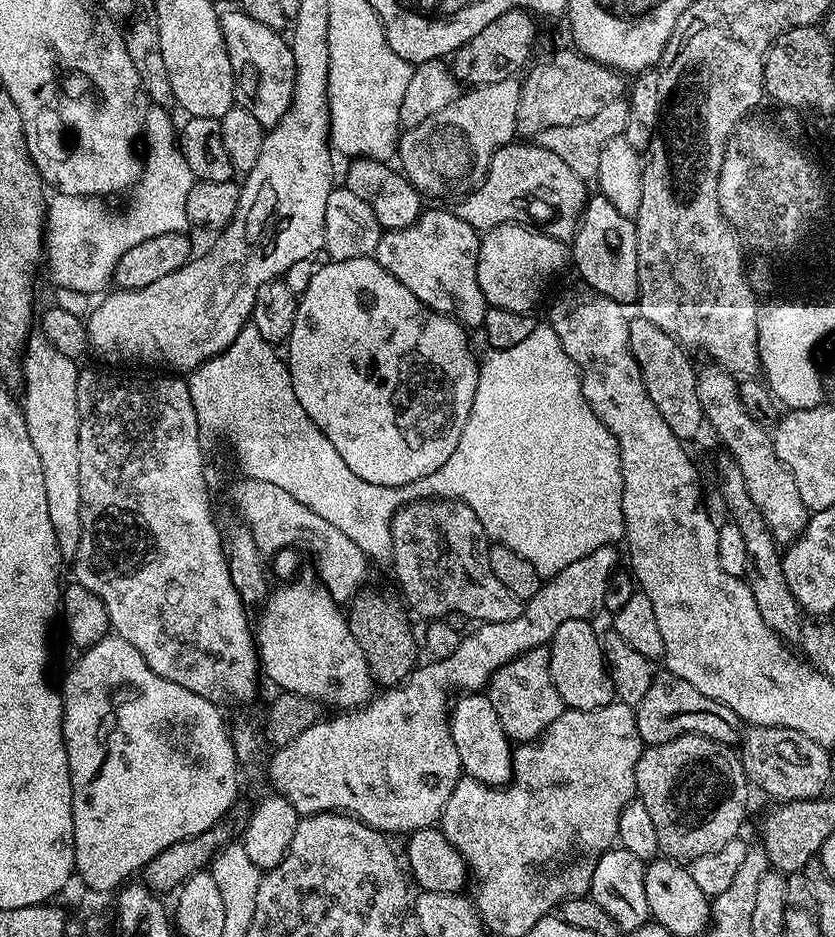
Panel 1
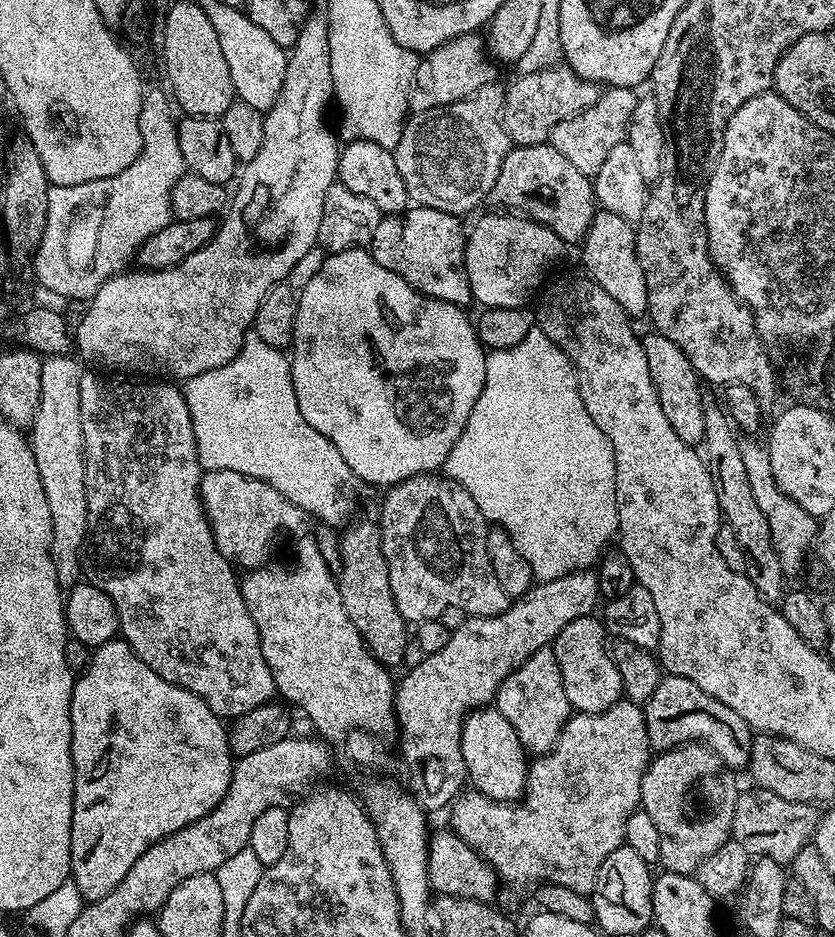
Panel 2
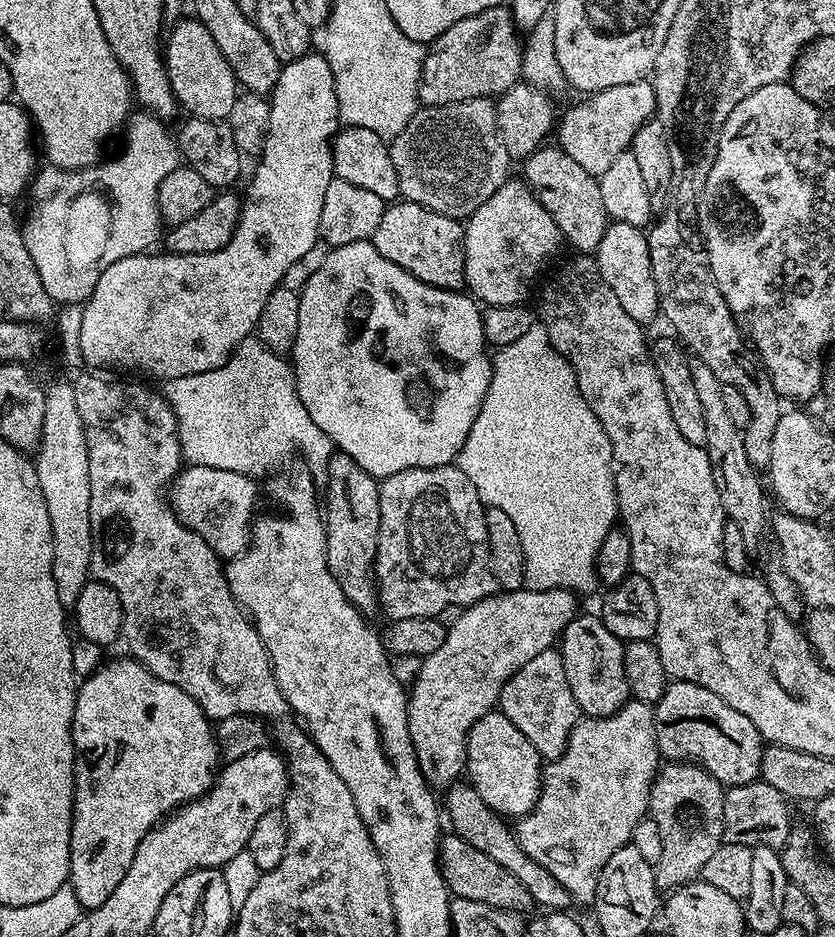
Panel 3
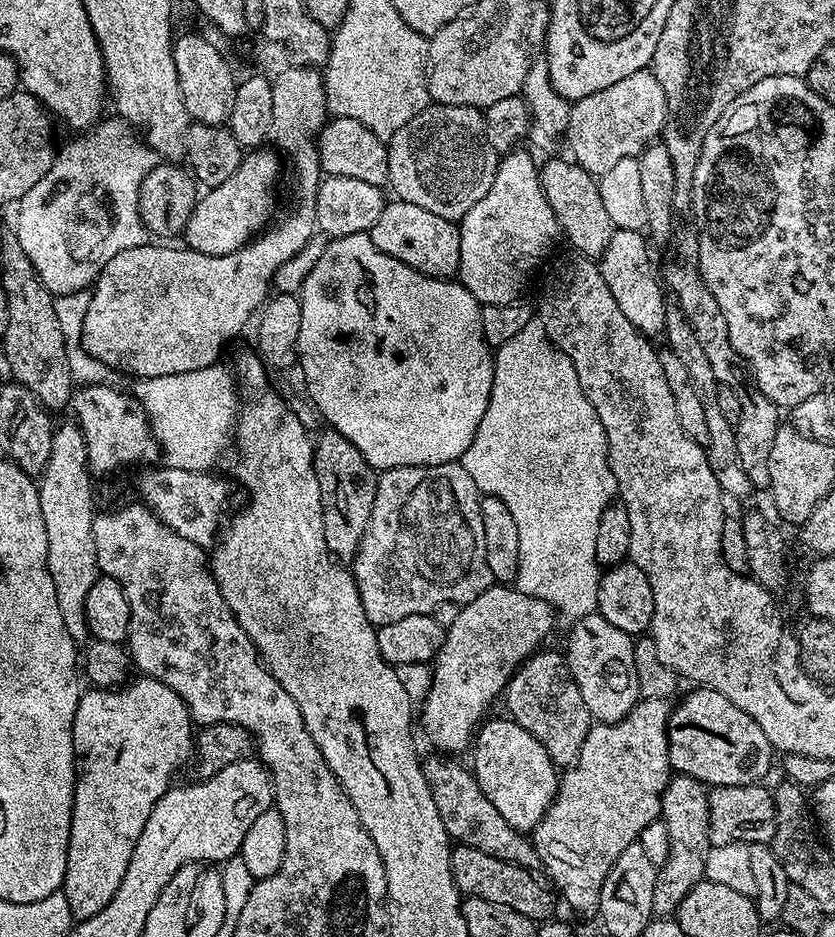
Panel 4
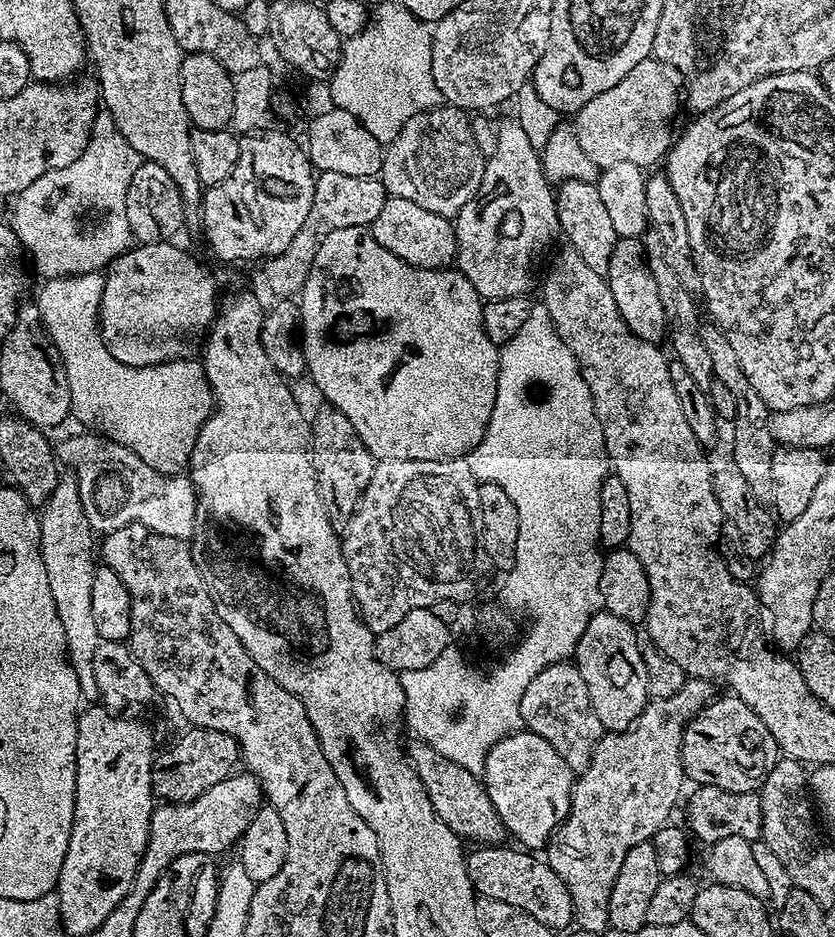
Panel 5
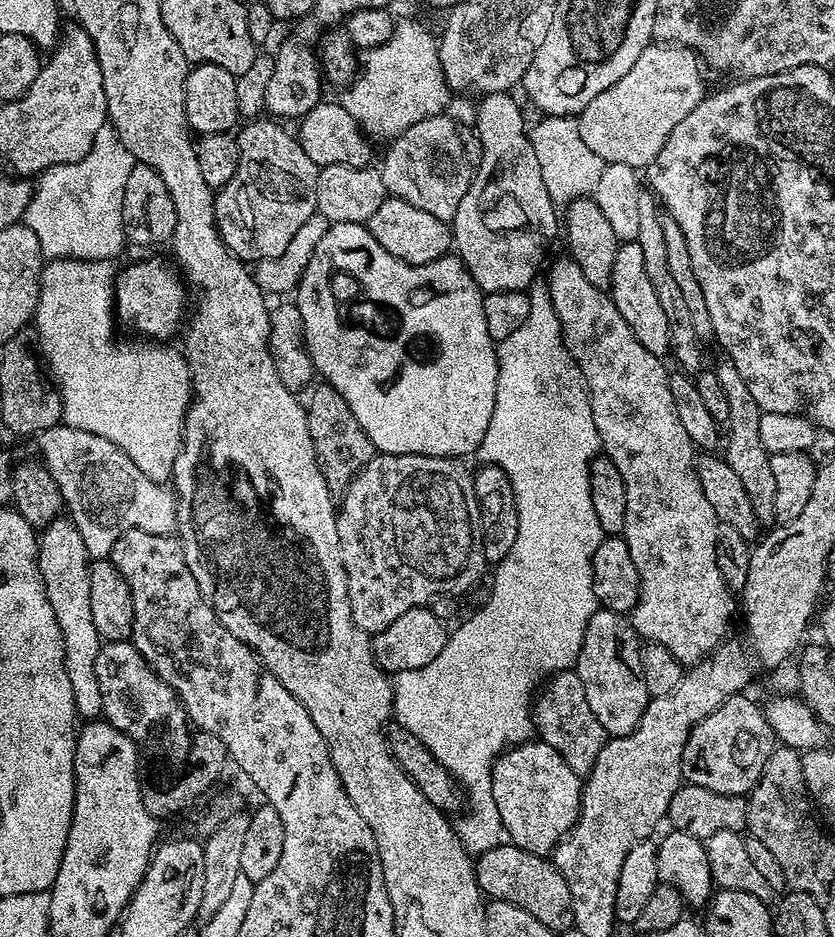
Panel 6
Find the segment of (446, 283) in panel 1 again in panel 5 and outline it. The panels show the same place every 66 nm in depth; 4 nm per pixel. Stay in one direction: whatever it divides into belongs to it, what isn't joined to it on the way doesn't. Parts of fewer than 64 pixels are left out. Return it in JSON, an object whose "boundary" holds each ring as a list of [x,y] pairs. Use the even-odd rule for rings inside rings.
{"boundary":[[[389,196],[386,206],[382,206],[370,227],[378,246],[386,246],[390,254],[415,268],[447,268],[456,259],[458,245],[453,221],[447,216],[430,214],[430,210],[407,198]]]}

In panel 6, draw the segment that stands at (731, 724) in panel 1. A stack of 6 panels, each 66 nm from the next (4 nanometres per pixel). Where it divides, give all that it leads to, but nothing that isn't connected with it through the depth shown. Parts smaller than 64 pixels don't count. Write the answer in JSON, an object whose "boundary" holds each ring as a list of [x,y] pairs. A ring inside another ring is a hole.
{"boundary":[[[748,694],[731,696],[714,714],[706,714],[702,722],[692,727],[682,750],[680,774],[694,786],[706,786],[706,790],[727,796],[744,796],[758,782],[762,766],[766,766],[766,758],[770,758],[777,744],[765,709],[761,705],[759,708]]]}

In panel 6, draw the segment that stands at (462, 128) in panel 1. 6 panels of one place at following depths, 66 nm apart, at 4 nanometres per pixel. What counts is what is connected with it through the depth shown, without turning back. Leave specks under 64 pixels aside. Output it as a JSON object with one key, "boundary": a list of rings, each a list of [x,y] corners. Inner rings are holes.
{"boundary":[[[448,114],[431,116],[414,122],[389,144],[384,164],[379,165],[388,196],[397,196],[418,210],[426,210],[426,214],[434,214],[434,218],[450,222],[474,175],[473,169],[468,169],[470,157],[464,152],[461,129]]]}

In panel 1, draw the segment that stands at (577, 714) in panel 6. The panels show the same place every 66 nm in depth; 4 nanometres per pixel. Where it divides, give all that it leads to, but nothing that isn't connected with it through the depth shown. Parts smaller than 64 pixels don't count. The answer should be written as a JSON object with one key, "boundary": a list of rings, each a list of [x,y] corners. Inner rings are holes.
{"boundary":[[[535,648],[502,666],[488,681],[488,701],[494,706],[494,714],[498,714],[509,740],[536,740],[547,728],[552,727],[554,718],[558,718],[558,714],[564,712],[566,705],[558,694],[558,686],[554,686],[549,666],[548,648]]]}

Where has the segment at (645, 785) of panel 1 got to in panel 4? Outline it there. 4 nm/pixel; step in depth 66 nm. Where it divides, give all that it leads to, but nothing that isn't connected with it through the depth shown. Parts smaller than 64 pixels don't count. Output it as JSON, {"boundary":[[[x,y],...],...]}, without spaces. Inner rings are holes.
{"boundary":[[[673,775],[660,803],[660,815],[668,831],[668,857],[666,862],[656,869],[652,910],[657,917],[668,918],[682,906],[682,898],[686,898],[686,894],[690,894],[690,890],[694,890],[694,886],[698,886],[698,882],[704,879],[708,849],[712,847],[708,837],[708,788],[689,776]]]}

